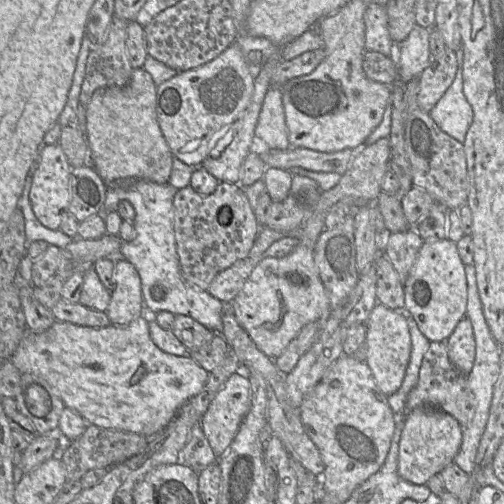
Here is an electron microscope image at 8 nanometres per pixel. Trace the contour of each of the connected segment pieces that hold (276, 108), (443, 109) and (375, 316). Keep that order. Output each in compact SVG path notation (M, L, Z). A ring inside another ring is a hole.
M280 87L266 93L255 128L255 137L271 149L290 147Z
M457 62L457 73L452 84L429 115L442 131L463 144L473 121L473 110L463 92L463 63Z
M377 302L366 321L366 363L378 388L386 395L397 391L404 380L411 354L411 335L407 322L408 311L395 311Z

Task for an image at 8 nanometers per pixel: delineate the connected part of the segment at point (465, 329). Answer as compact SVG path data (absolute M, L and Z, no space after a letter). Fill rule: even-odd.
M462 318L445 340L448 358L461 372L468 374L475 360L476 344L469 318Z

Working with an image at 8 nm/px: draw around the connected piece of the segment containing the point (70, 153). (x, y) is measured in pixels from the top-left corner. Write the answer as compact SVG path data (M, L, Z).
M76 125L61 126L59 145L73 168L84 165L93 166L85 134Z

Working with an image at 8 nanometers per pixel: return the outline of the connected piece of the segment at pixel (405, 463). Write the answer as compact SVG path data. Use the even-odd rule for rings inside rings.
M420 406L408 411L404 417L399 441L397 473L415 484L425 484L428 479L449 463L459 451L462 427L449 413L435 407Z

